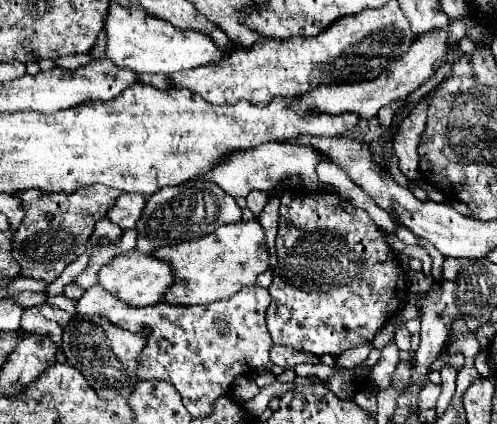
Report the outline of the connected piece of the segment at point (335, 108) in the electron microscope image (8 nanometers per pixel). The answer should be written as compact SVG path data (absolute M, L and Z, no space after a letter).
M449 28L431 30L429 34L421 34L421 38L417 38L411 44L409 52L403 54L397 62L393 62L387 70L383 70L375 80L337 84L337 86L321 86L317 90L303 94L299 98L299 102L295 104L295 108L297 110L329 112L329 114L355 112L363 118L373 118L373 116L377 116L381 106L389 106L395 100L405 100L411 92L415 92L423 82L427 82L433 76L437 62L441 62L447 54L447 38L449 38Z

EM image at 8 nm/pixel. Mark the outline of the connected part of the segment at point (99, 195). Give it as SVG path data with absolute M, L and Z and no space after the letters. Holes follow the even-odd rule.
M101 184L77 190L73 194L41 194L41 190L25 190L15 194L21 200L21 208L25 212L13 242L13 256L21 264L21 276L25 274L25 278L53 282L73 260L85 252L85 244L93 232L95 222L105 218L119 194L122 192ZM55 230L65 234L65 242L55 242Z

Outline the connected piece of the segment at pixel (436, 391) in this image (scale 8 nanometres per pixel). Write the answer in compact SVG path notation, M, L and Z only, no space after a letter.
M427 382L427 384L423 386L423 390L419 392L419 406L423 406L423 408L433 408L433 406L437 404L439 394L441 394L441 388L435 386L435 384L431 384L431 382Z

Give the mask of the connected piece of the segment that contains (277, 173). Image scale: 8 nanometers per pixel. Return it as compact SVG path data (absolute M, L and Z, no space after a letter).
M275 142L275 144L257 146L253 150L237 150L237 152L229 154L229 158L225 158L225 162L215 166L209 174L201 176L201 180L219 184L233 198L247 196L251 190L271 192L279 180L289 178L289 176L299 176L307 190L319 190L321 182L315 174L315 168L319 162L325 162L325 158L321 158L321 154L313 154L313 150L309 150L309 146L277 144Z

